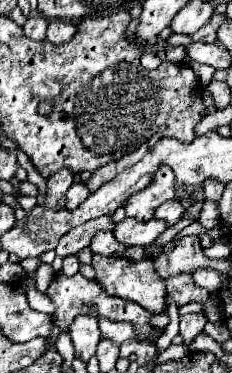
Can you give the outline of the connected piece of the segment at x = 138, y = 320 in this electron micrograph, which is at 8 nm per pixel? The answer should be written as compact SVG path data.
M80 272L74 274L74 276L66 276L66 274L60 274L58 278L52 280L48 292L50 300L56 304L56 314L52 314L54 318L54 330L52 330L52 342L56 340L58 332L68 328L72 324L72 320L80 314L90 314L90 316L104 316L108 320L114 320L114 322L130 322L134 324L136 332L138 332L138 338L148 342L148 336L154 332L154 328L148 324L150 320L150 312L144 310L142 306L138 306L136 302L130 302L130 300L124 300L124 298L116 298L116 296L108 296L104 292L104 288L98 284L98 282L92 282L92 280L86 280Z

